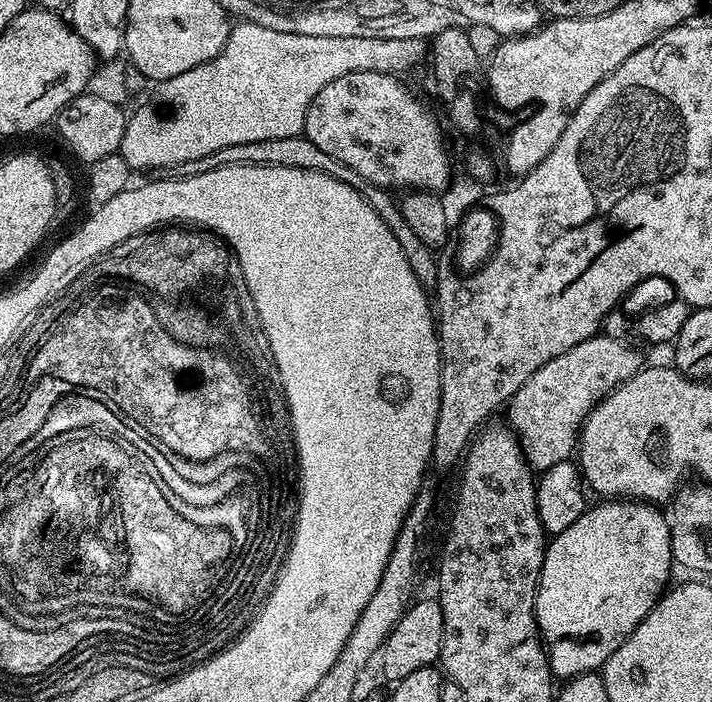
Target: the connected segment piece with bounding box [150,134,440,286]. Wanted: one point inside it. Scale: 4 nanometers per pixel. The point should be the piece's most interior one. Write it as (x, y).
(297, 152)

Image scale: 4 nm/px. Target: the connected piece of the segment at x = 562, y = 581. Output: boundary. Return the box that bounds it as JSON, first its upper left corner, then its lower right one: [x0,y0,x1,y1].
[536,498,674,678]

